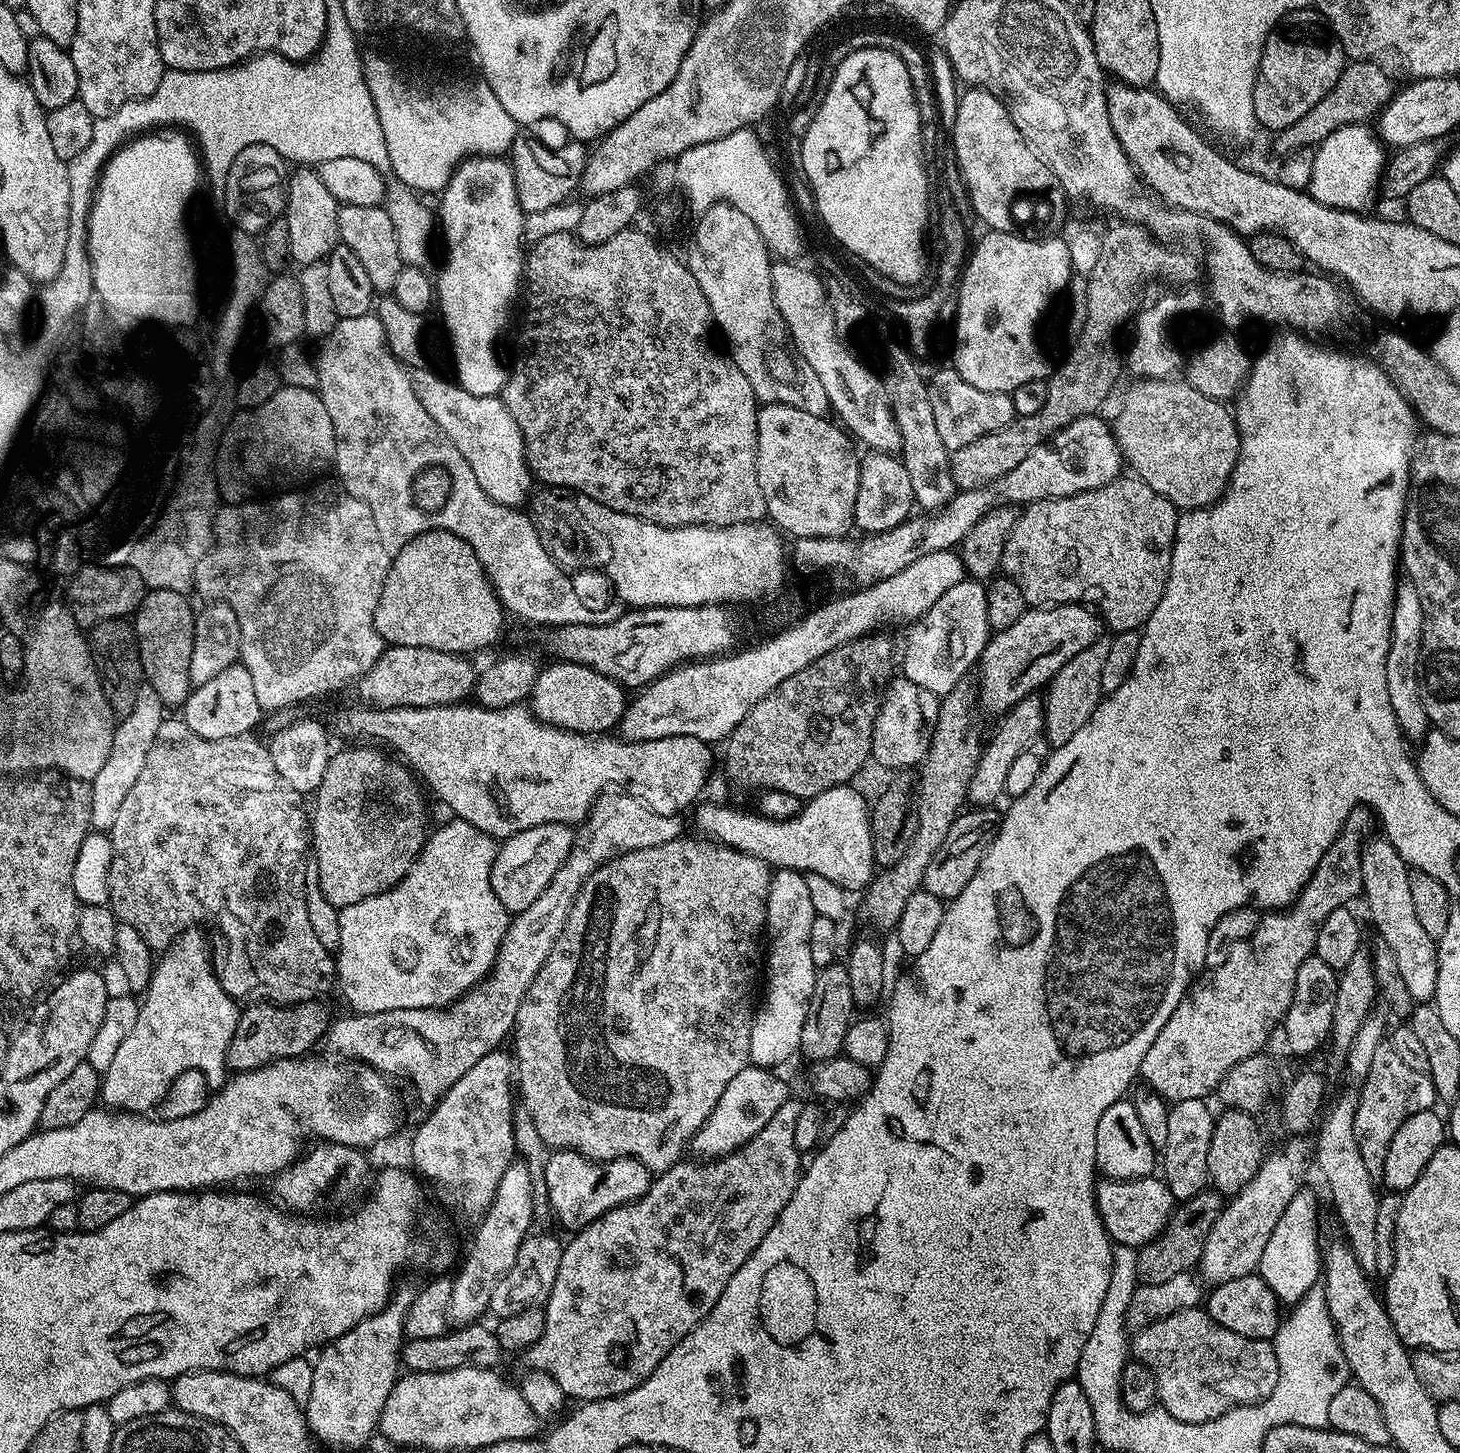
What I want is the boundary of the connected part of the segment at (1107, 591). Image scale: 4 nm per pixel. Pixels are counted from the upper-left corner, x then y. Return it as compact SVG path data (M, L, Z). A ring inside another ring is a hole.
M1121 474L1116 479L1110 481L1106 486L1098 486L1094 490L1079 492L1073 496L1063 496L1057 500L1040 500L1036 504L1029 504L1016 517L1016 525L1010 530L1010 534L1004 543L1000 566L1003 575L1022 590L1022 598L1030 606L1055 606L1058 604L1082 604L1091 606L1098 613L1101 621L1105 625L1112 627L1113 633L1117 632L1134 632L1143 629L1144 623L1154 614L1154 606L1158 606L1158 598L1166 590L1166 582L1170 574L1170 558L1172 557L1172 543L1176 537L1176 517L1177 508L1158 490L1150 490L1146 482L1137 480L1135 475Z

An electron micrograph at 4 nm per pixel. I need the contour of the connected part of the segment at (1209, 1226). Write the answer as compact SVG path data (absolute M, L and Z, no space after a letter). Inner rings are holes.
M1215 1190L1199 1192L1194 1198L1177 1203L1172 1209L1168 1225L1153 1238L1149 1244L1143 1244L1136 1253L1136 1279L1141 1284L1167 1282L1174 1274L1192 1272L1199 1265L1206 1238L1218 1222L1218 1214L1224 1208L1225 1197Z

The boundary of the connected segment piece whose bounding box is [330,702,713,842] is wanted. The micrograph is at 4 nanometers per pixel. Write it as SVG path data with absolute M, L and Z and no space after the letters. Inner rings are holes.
M475 702L443 704L442 706L430 706L429 708L415 708L414 706L398 706L397 708L359 707L338 709L336 717L333 718L332 724L330 723L331 731L335 735L337 732L340 736L370 736L374 739L371 741L380 742L376 740L382 740L386 744L393 744L401 752L399 755L407 762L413 773L416 773L430 790L430 787L432 787L437 798L452 811L451 815L455 819L470 822L470 826L482 830L486 835L500 842L507 840L509 836L518 834L522 830L530 830L530 826L554 823L564 823L571 826L579 825L581 821L587 818L593 804L599 799L601 793L613 787L611 784L641 784L642 787L649 788L652 792L665 792L668 795L668 804L659 805L658 811L663 815L674 816L682 810L679 808L690 807L689 809L691 809L701 799L701 797L699 798L700 791L707 786L708 775L712 772L713 745L709 741L690 738L689 736L675 736L674 738L654 738L646 742L634 742L633 740L617 738L612 734L592 735L582 732L571 732L565 728L555 728L553 724L548 724L545 720L539 720L532 713L531 707L525 706L523 703L506 706L505 708L484 708Z

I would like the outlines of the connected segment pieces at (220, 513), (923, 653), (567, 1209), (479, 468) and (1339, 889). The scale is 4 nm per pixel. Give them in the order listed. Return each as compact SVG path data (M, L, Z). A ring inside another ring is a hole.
M328 484L325 488L304 488L301 492L284 492L281 496L270 497L269 500L248 500L245 504L217 507L212 522L212 544L193 572L192 587L195 594L205 596L203 599L208 602L223 600L234 610L240 631L239 663L244 664L246 670L250 670L250 679L254 681L254 695L258 697L258 706L262 710L288 710L293 707L291 704L324 696L334 688L342 688L348 682L350 684L364 676L366 670L374 666L374 662L378 662L386 647L374 626L374 610L382 594L388 567L392 565L392 556L386 546L382 546L374 514L370 514L370 506L354 498L354 494L347 492L344 487L333 484Z
M965 578L958 582L958 586L946 590L946 594L942 594L942 598L930 606L928 613L907 629L903 679L942 697L954 690L954 686L958 686L958 682L969 675L971 668L973 671L977 667L990 639L986 618L987 593L987 587L981 581Z
M552 1150L547 1153L544 1162L542 1191L548 1195L548 1204L557 1222L569 1228L569 1233L575 1234L590 1226L590 1222L602 1218L602 1214L643 1198L653 1179L653 1173L646 1165L629 1156L597 1162L577 1152Z
M424 366L411 369L414 394L418 394L418 402L422 402L426 414L430 414L442 434L450 438L454 450L466 458L466 466L470 466L474 478L478 478L478 486L482 486L494 502L511 508L523 505L534 485L534 477L524 456L522 430L518 430L518 422L514 422L514 414L510 414L500 396L466 394L455 379L443 380L426 369Z
M1367 806L1352 808L1346 818L1346 822L1342 826L1342 830L1338 834L1338 838L1332 843L1330 850L1326 850L1326 854L1322 854L1322 862L1318 862L1314 874L1310 874L1306 886L1300 891L1295 902L1289 904L1287 908L1272 910L1267 914L1261 915L1260 921L1258 922L1258 930L1254 930L1254 934L1250 934L1250 938L1246 942L1238 942L1236 945L1230 946L1230 954L1226 954L1226 962L1222 962L1222 966L1201 971L1199 975L1193 979L1192 983L1188 985L1188 993L1184 995L1182 1002L1178 1002L1178 1006L1174 1006L1174 1014L1170 1014L1170 1018L1166 1018L1166 1026L1162 1026L1162 1030L1158 1030L1158 1038L1154 1038L1154 1042L1150 1042L1150 1050L1146 1050L1146 1058L1142 1058L1139 1079L1143 1081L1151 1091L1157 1092L1163 1100L1169 1102L1178 1100L1204 1100L1208 1098L1211 1092L1213 1095L1213 1093L1219 1089L1222 1078L1233 1066L1246 1058L1257 1055L1257 1053L1263 1049L1260 1047L1267 1042L1268 1035L1272 1032L1272 1027L1274 1027L1275 1024L1277 1027L1277 1025L1283 1021L1286 1010L1290 1006L1292 995L1294 994L1294 978L1298 978L1298 966L1302 966L1302 962L1306 962L1306 958L1310 958L1316 951L1318 930L1322 930L1322 922L1326 922L1326 918L1330 918L1330 914L1334 914L1334 910L1347 908L1353 903L1351 900L1359 901L1361 899L1364 887L1362 886L1362 858L1360 857L1360 849L1364 847L1366 838L1373 835L1372 827L1375 829L1377 824L1377 817L1371 808Z

